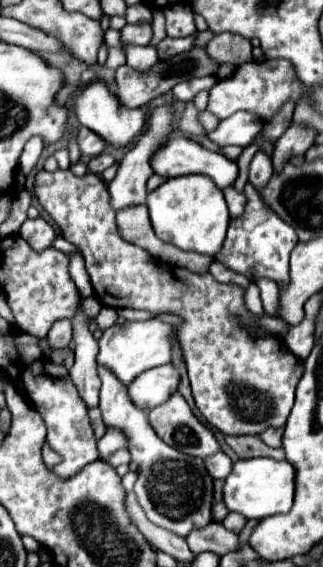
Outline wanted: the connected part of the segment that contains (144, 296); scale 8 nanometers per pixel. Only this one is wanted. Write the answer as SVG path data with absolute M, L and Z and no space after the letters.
M56 169L54 173L48 173L48 171L38 171L36 177L34 177L34 195L38 197L38 203L44 207L44 211L52 217L52 221L60 227L62 231L62 237L66 241L70 241L74 247L78 247L78 251L82 253L84 261L86 261L86 271L90 275L90 281L92 281L92 287L94 287L94 295L108 307L114 307L114 309L146 309L146 311L152 311L152 313L172 313L172 315L178 315L184 323L180 323L176 327L176 339L180 343L180 349L182 349L182 357L184 357L184 363L188 367L188 379L190 379L190 387L192 387L192 395L194 395L194 401L196 401L196 407L198 411L206 417L206 421L216 427L218 431L222 431L224 435L262 435L268 427L284 427L286 425L286 419L292 411L292 405L294 405L294 389L296 389L296 383L298 379L302 377L302 361L292 353L288 351L288 347L284 345L284 341L280 337L274 337L272 333L258 333L258 319L256 315L252 315L246 307L244 307L244 289L234 285L234 283L220 283L216 281L210 273L192 273L188 269L182 269L182 267L176 267L176 265L170 265L170 263L164 263L164 261L154 261L142 247L136 247L136 245L130 245L128 241L120 239L120 233L118 233L118 227L116 227L116 211L112 211L112 205L110 205L110 195L108 195L108 189L104 185L104 181L94 175L94 173L86 173L84 177L76 177L72 171L62 171L62 169Z

